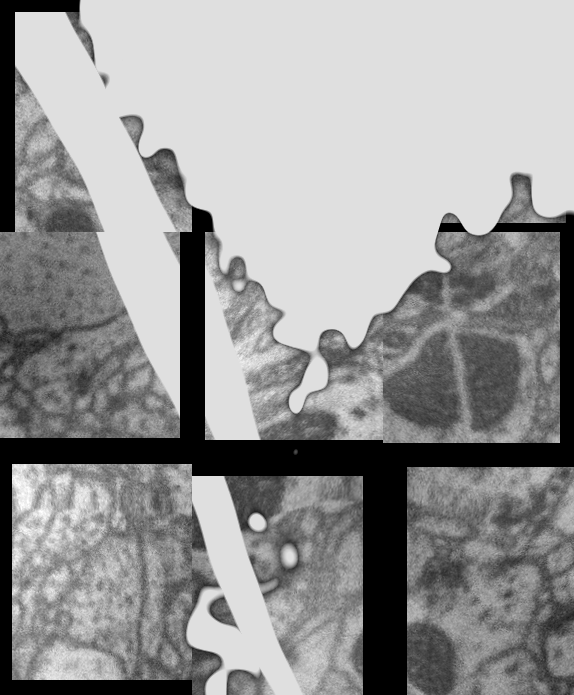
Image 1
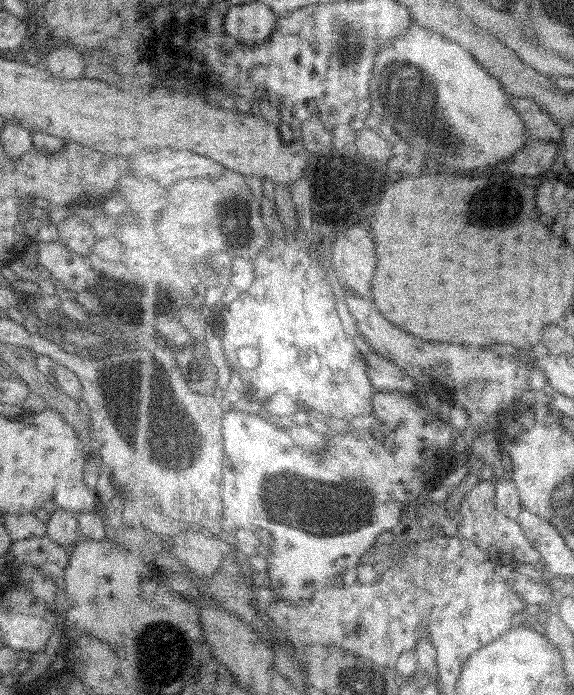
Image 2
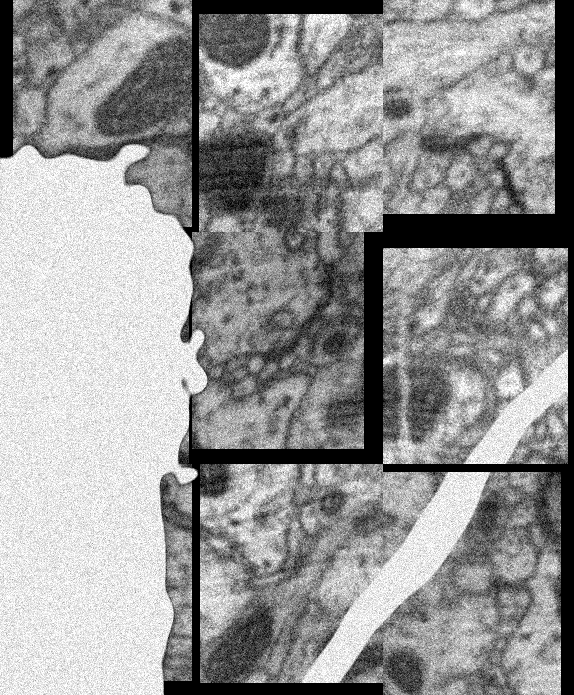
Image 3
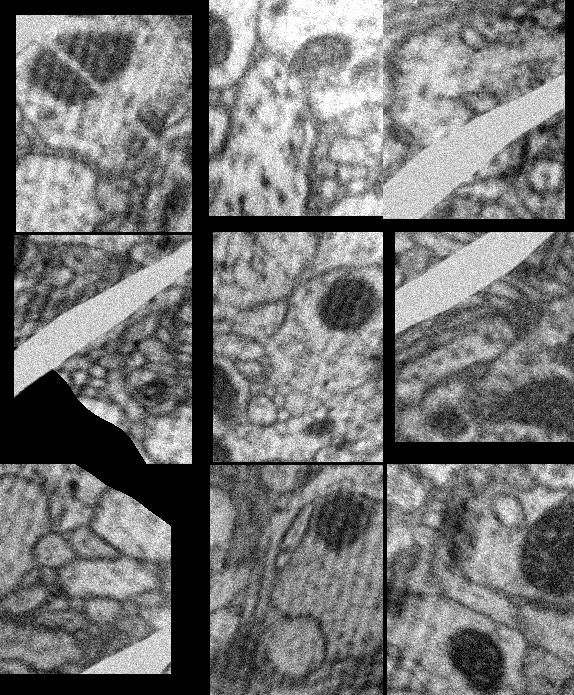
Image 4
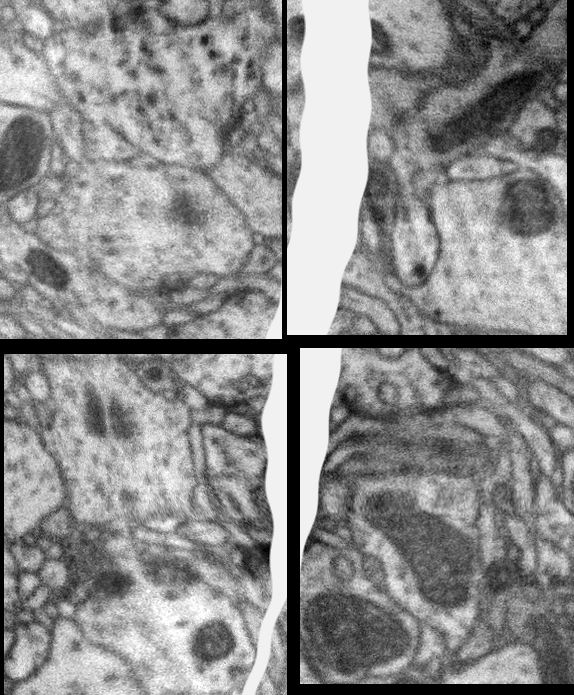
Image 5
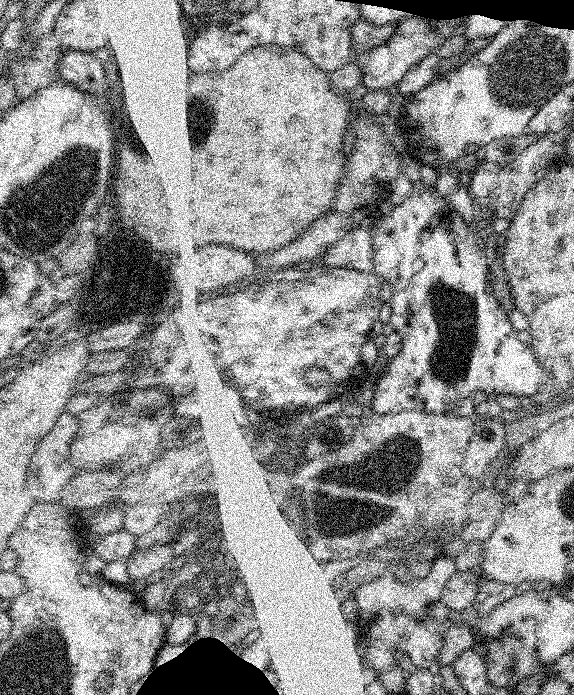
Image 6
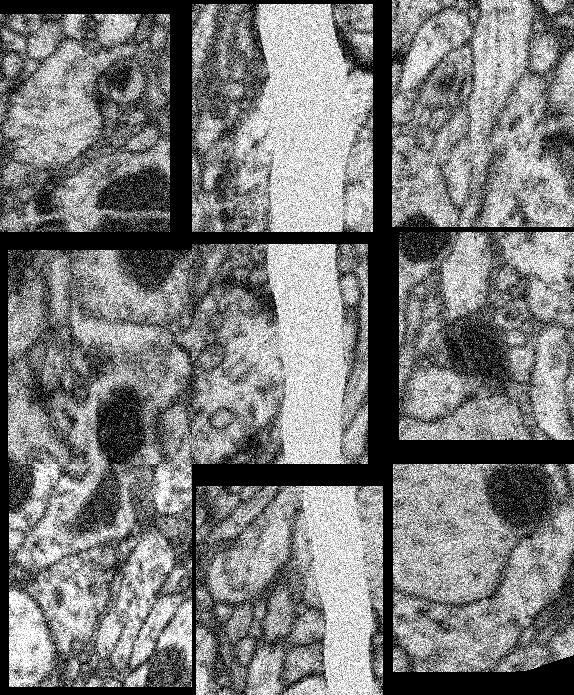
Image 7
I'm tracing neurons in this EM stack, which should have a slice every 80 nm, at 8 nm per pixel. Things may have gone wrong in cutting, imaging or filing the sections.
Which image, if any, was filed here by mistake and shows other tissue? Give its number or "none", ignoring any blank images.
none

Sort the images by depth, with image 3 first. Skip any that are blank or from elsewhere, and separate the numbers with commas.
3, 6, 2, 1, 7, 4, 5

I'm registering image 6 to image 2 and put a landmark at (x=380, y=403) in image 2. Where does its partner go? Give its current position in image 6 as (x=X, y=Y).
(x=380, y=260)

